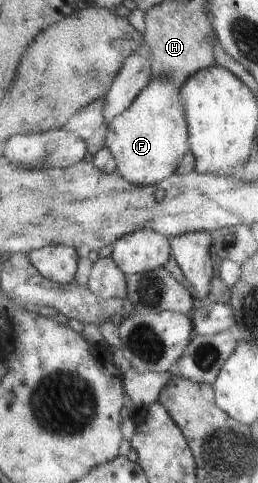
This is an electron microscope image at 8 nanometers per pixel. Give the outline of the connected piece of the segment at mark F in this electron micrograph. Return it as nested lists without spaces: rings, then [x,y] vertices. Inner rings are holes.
[[[171,76],[155,79],[129,110],[110,121],[108,146],[116,155],[123,178],[138,185],[156,185],[181,170],[192,150],[181,89]]]

